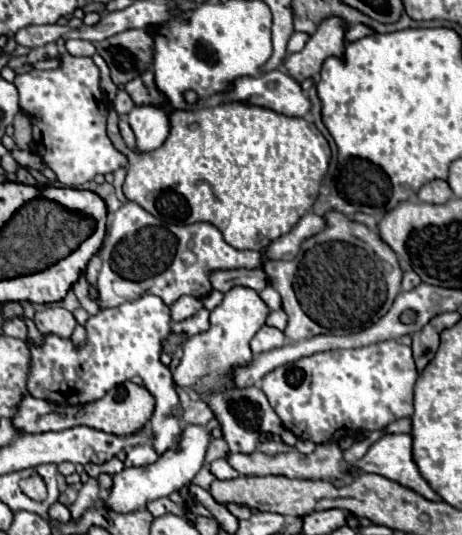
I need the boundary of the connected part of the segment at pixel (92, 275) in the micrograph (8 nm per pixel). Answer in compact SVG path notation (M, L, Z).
M97 255L93 256L86 268L86 278L91 286L96 286L98 273L101 269L99 260Z

